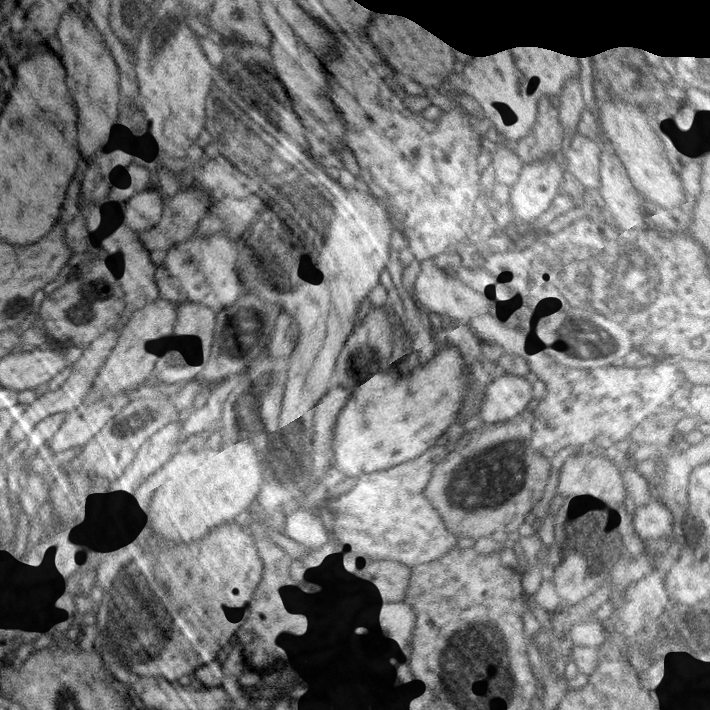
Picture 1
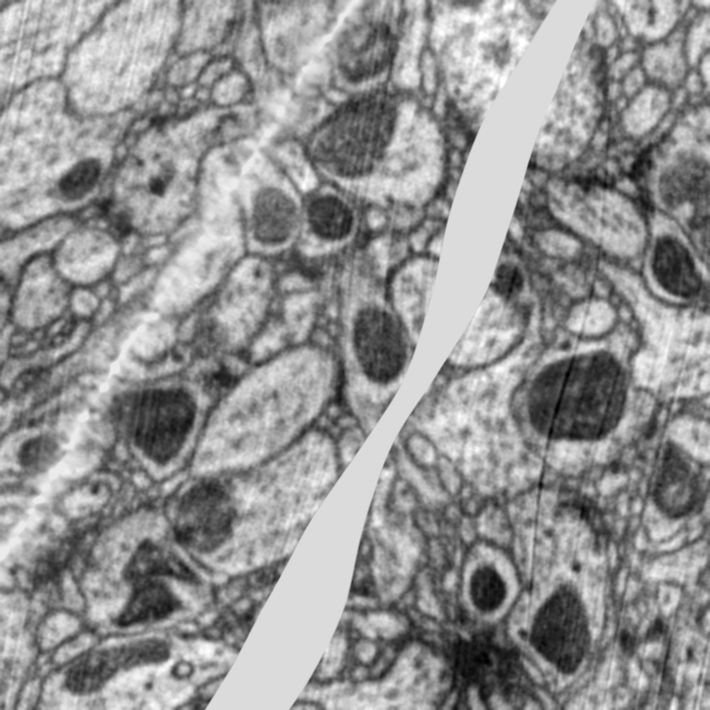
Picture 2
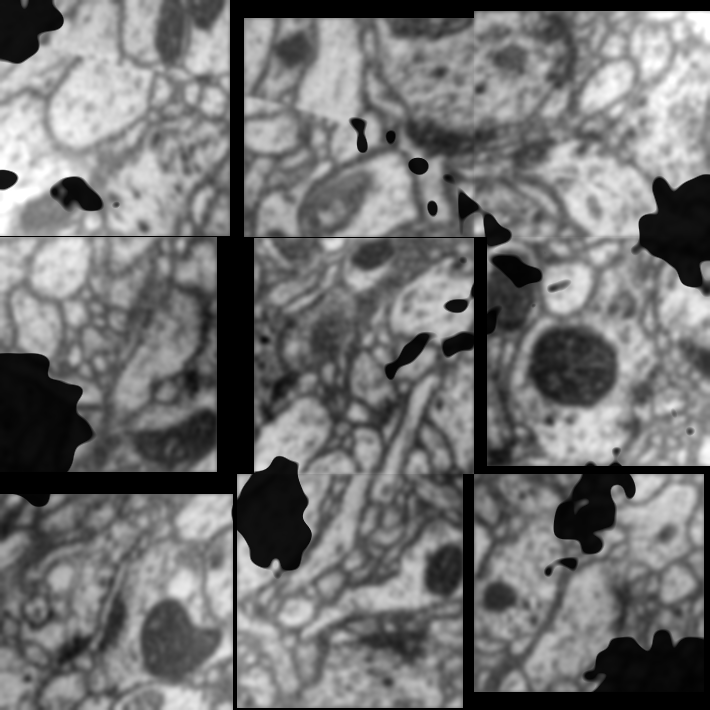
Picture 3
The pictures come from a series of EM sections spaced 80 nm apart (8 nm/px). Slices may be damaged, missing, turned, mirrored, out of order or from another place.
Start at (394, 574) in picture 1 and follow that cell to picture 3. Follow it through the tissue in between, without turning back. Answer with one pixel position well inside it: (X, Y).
(481, 504)

